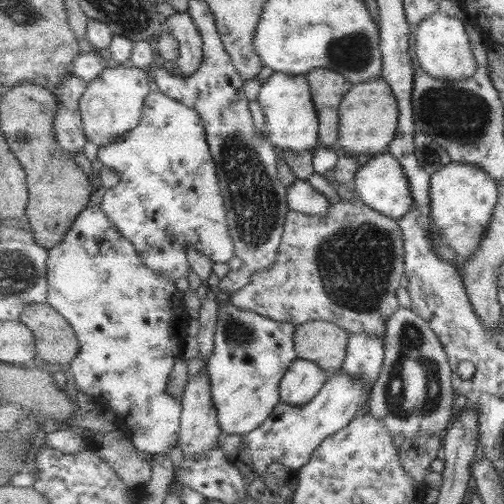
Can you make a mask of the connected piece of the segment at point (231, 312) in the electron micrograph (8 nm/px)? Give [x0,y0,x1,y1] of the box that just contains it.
[207,299,298,435]

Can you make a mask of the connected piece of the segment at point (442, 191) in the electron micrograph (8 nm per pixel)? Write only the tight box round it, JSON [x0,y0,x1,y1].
[432,161,499,274]

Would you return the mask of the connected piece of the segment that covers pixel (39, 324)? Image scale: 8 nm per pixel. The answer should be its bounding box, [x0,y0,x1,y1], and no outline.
[20,302,80,365]

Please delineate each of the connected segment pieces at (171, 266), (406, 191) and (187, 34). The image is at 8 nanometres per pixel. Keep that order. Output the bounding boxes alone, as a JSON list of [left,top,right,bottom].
[[97,91,236,281],[354,152,414,220],[165,12,204,76]]

